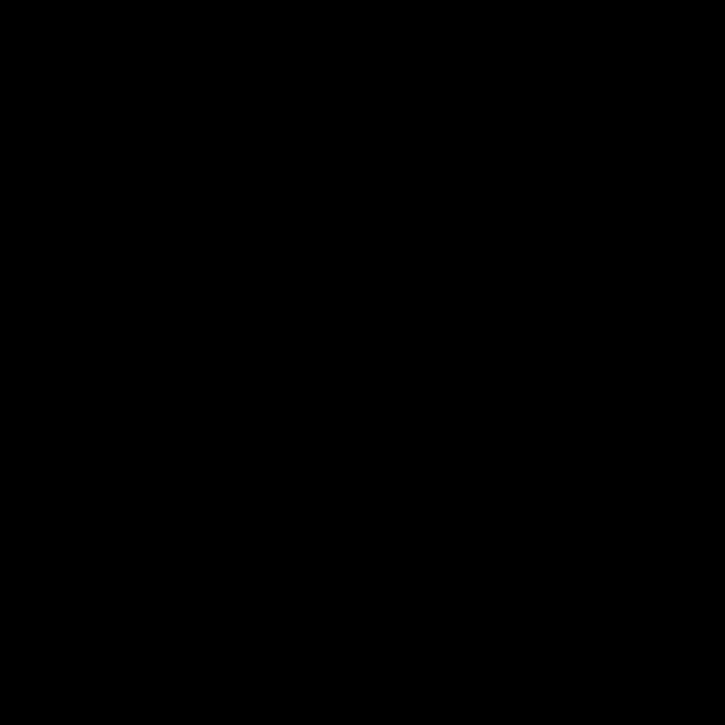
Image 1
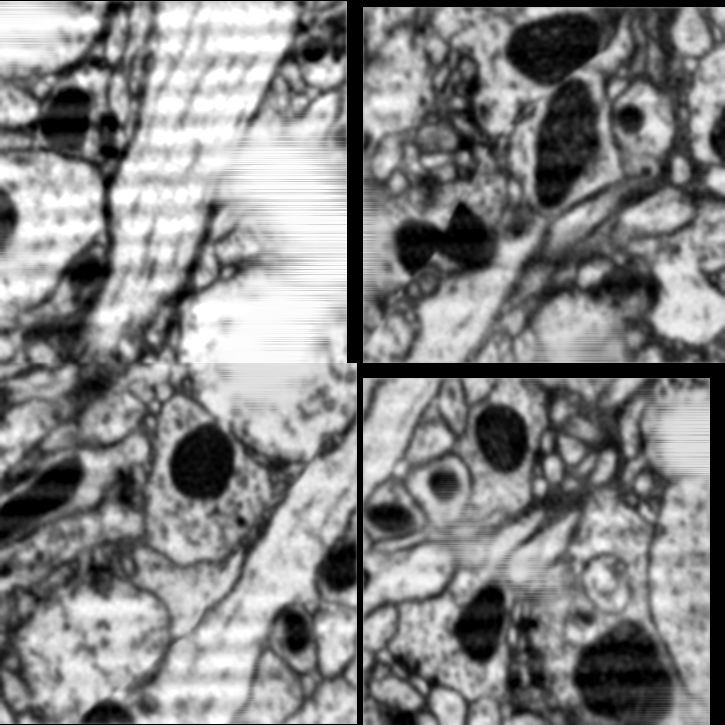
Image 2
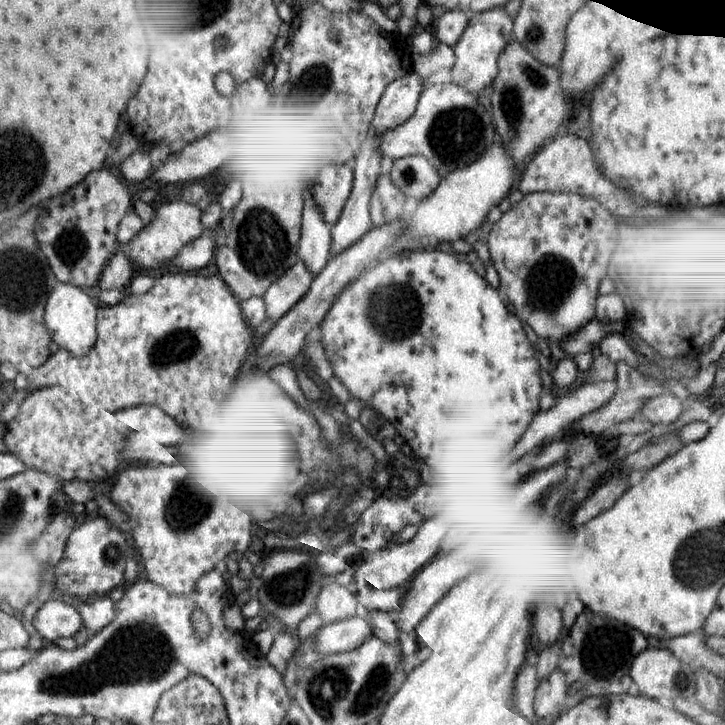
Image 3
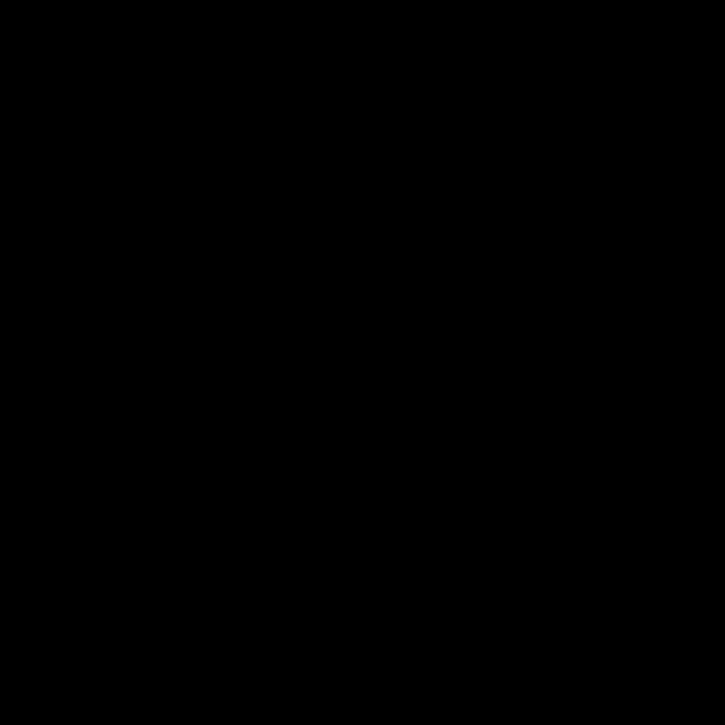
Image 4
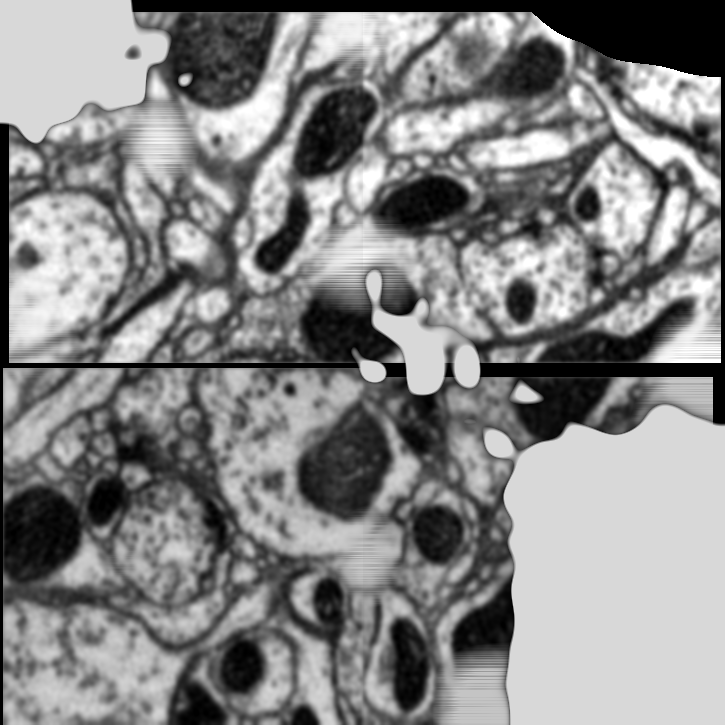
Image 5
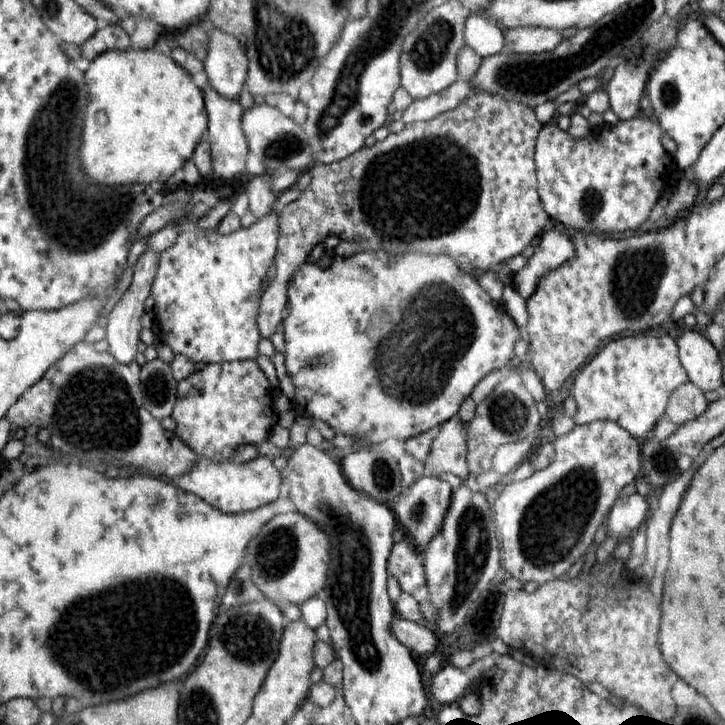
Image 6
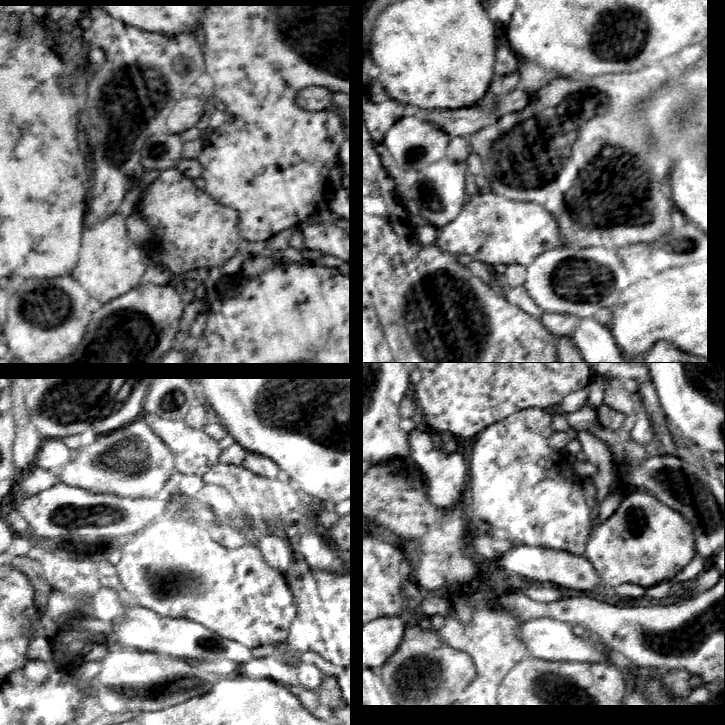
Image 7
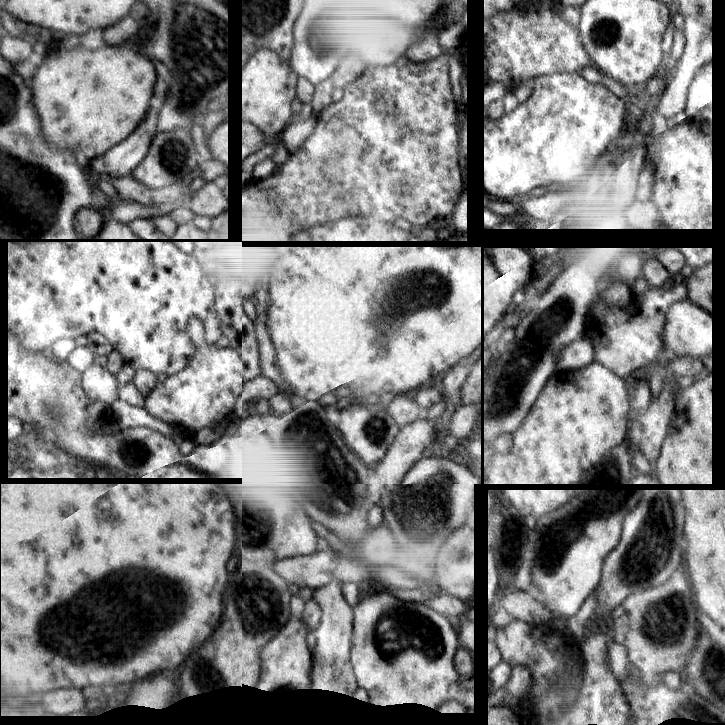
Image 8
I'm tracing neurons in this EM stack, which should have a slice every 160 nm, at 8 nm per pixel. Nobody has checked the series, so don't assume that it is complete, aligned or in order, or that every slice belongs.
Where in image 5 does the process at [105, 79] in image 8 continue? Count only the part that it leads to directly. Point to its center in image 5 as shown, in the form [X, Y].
[65, 259]

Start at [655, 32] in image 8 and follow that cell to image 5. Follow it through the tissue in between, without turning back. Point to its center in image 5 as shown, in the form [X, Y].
[613, 205]

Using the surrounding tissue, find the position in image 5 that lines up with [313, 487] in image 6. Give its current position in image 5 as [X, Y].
[263, 607]

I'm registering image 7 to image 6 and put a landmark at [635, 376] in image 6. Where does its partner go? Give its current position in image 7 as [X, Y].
[343, 607]

